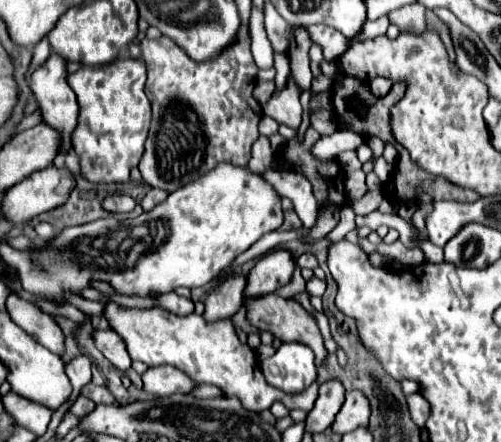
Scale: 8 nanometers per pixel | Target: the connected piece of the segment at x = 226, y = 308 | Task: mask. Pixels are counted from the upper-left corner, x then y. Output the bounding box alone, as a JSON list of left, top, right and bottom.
[203,275,247,321]

